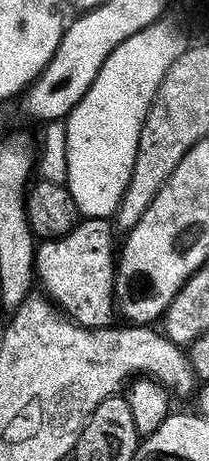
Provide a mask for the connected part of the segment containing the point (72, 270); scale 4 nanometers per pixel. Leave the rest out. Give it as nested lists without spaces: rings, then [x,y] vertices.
[[[80,218],[79,223],[71,232],[56,240],[44,239],[35,248],[35,273],[38,282],[44,283],[53,296],[54,302],[75,322],[82,327],[105,327],[112,322],[111,314],[115,315],[115,273],[117,270],[116,228],[106,219]]]

